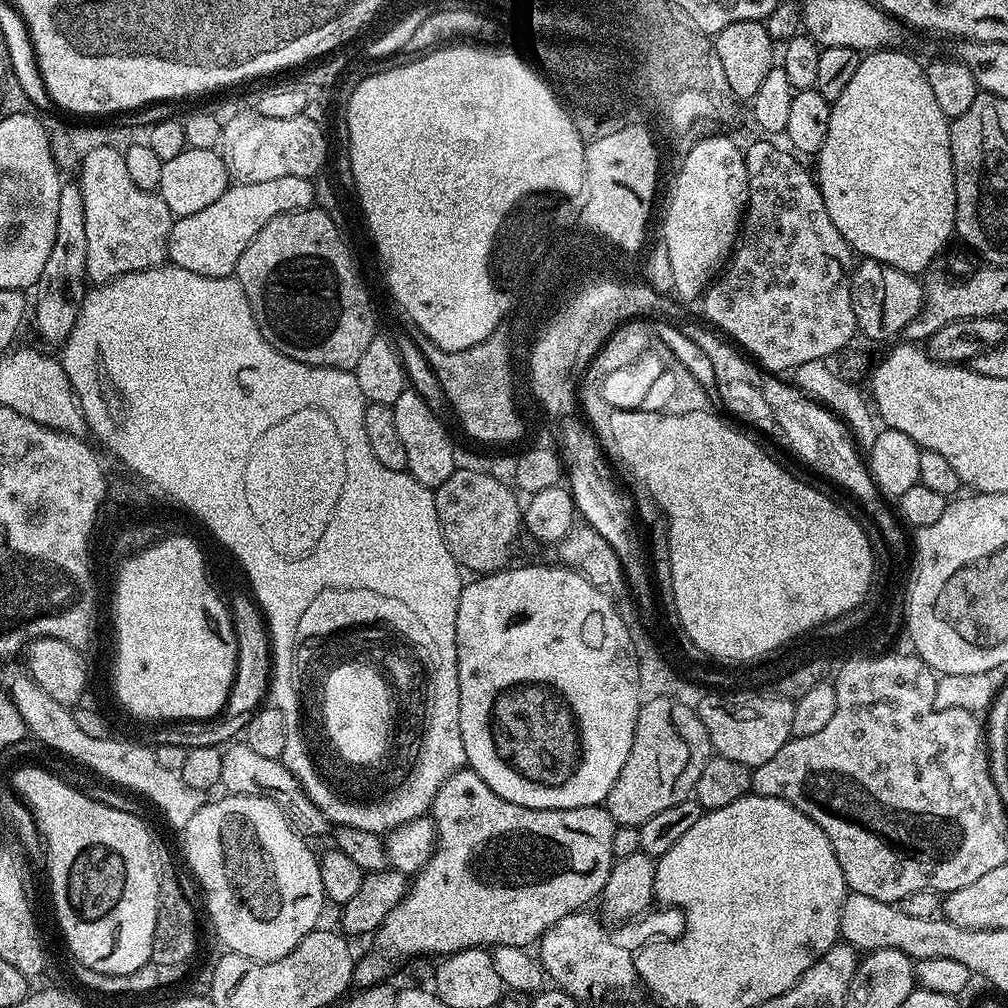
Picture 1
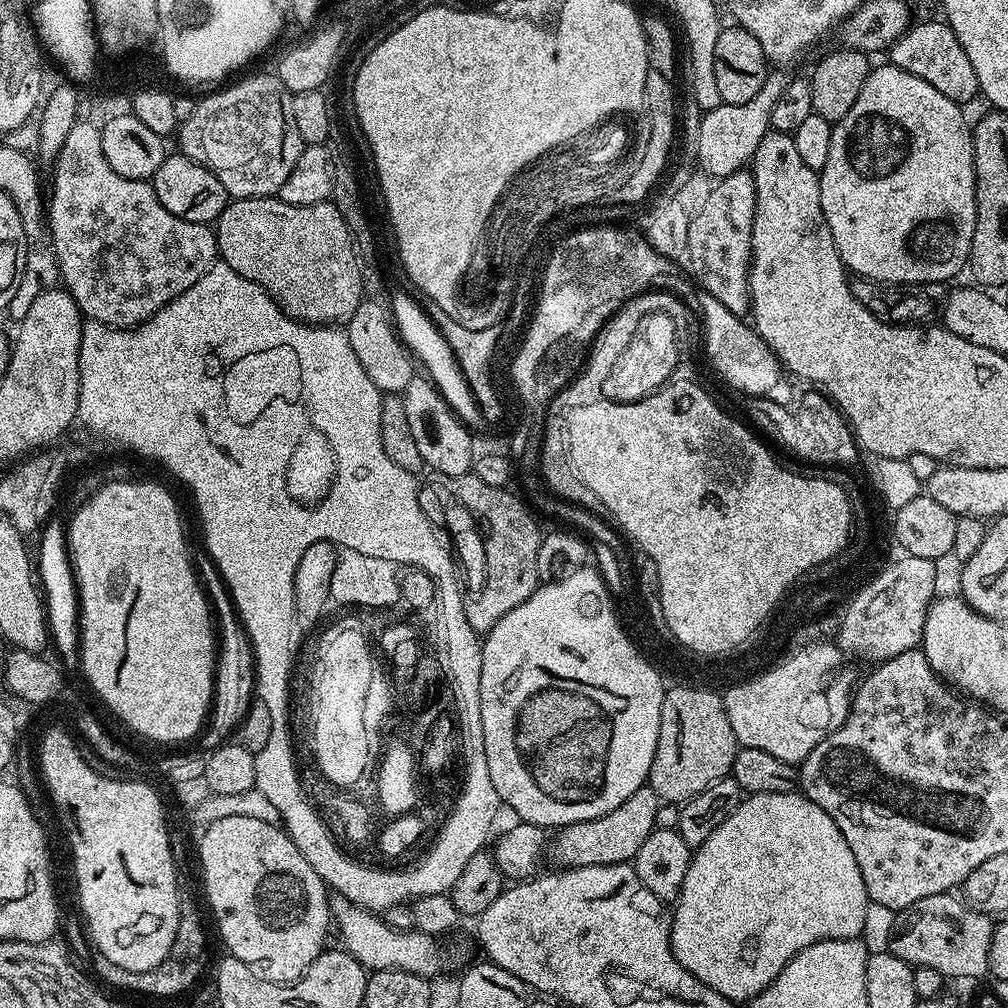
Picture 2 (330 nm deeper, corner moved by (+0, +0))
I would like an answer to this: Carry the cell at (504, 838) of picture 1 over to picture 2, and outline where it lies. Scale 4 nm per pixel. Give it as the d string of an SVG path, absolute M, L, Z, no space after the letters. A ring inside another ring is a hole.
M645 786L634 790L622 806L610 810L610 814L597 820L583 820L577 824L565 824L550 840L550 856L557 860L557 865L565 869L594 866L595 864L626 864L635 861L642 842L650 838L656 827L658 806L662 803L660 795L652 787Z

